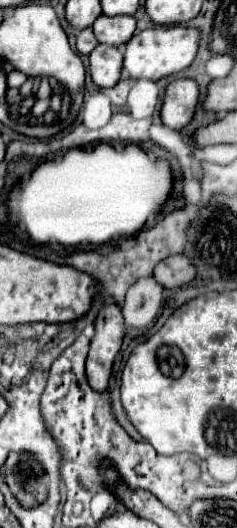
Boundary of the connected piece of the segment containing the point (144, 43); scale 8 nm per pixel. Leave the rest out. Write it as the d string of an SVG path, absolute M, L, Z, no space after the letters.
M155 26L137 32L123 50L123 70L129 78L147 78L147 80L161 80L165 76L177 74L189 68L197 56L201 32L197 28L187 26Z

